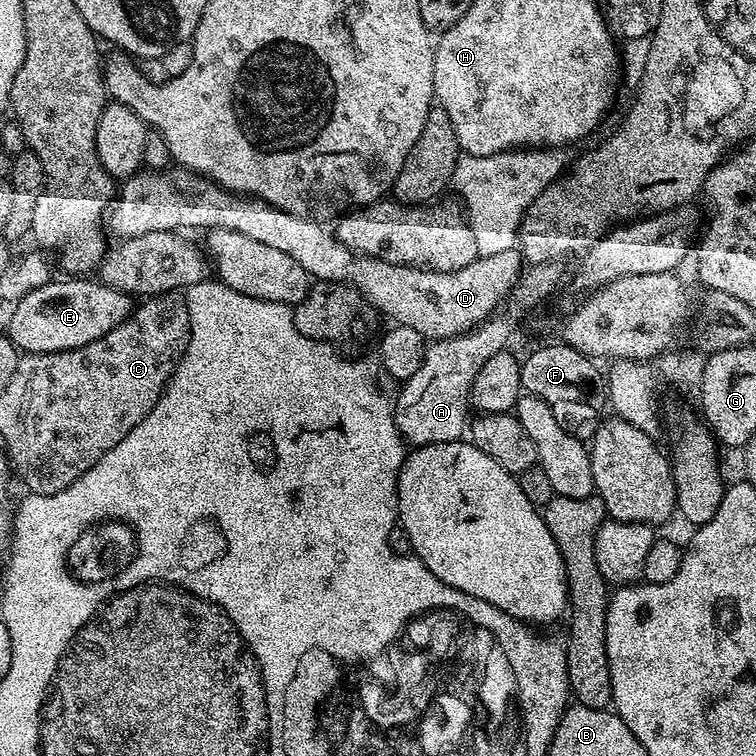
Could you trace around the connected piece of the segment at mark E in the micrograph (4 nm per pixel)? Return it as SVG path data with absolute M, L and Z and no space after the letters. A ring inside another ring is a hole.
M64 279L68 280L49 280L15 303L6 335L21 353L67 352L81 348L124 324L134 311L133 297L113 287L106 287L99 280Z

